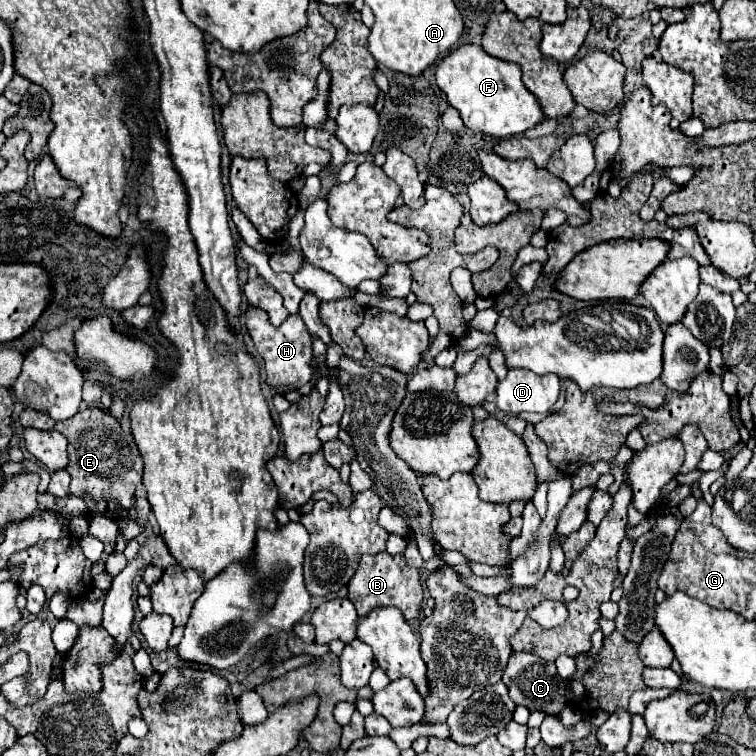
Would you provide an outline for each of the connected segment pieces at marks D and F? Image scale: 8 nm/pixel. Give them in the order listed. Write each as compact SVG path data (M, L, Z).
M509 369L507 377L497 385L495 405L507 415L519 413L543 413L547 415L559 397L559 377L557 375L537 375L529 369Z
M461 45L451 51L435 71L439 89L447 95L449 105L459 109L465 127L491 137L519 137L545 121L541 103L521 81L521 67L511 61L491 57L479 45Z

